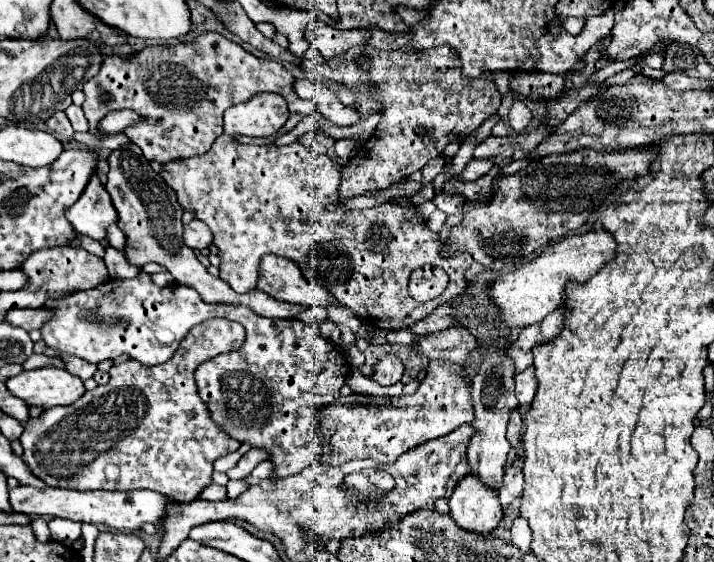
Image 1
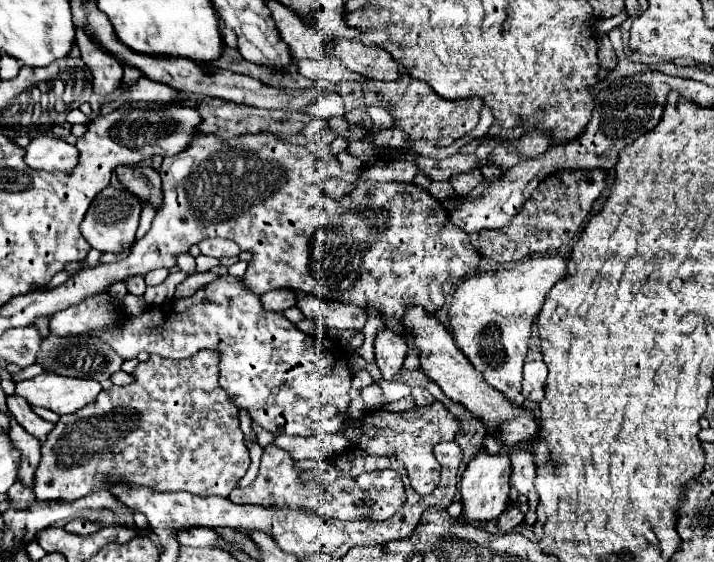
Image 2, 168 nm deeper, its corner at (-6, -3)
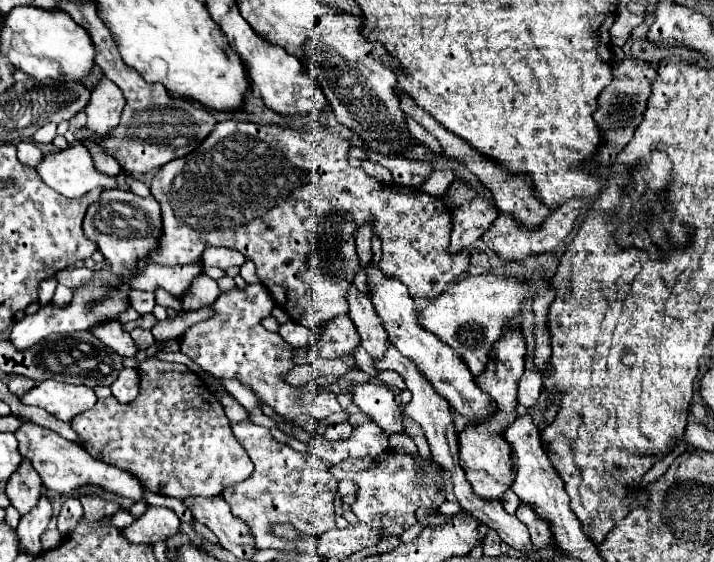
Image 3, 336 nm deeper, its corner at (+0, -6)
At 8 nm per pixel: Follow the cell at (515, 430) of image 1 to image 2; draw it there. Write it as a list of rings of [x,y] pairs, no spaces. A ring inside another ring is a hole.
[[[517,447],[515,451],[509,451],[509,459],[511,459],[511,467],[513,467],[511,485],[517,489],[519,495],[523,495],[527,499],[529,509],[535,511],[539,505],[539,493],[533,487],[535,461],[533,461],[531,453],[525,453],[521,447]]]

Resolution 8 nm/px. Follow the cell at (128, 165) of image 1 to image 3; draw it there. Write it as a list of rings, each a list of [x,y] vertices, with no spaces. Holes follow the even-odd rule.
[[[89,144],[89,146],[87,146],[87,150],[91,152],[91,158],[93,158],[95,168],[97,168],[99,172],[109,174],[109,176],[115,176],[115,174],[117,174],[117,170],[121,170],[119,162],[117,162],[113,156],[109,156],[109,154],[105,154],[103,150],[99,150],[97,146]]]

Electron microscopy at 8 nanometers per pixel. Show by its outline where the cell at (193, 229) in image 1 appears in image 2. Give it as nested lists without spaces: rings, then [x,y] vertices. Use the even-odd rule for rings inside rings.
[[[215,237],[215,239],[205,239],[199,243],[199,249],[203,255],[209,255],[209,257],[237,257],[241,253],[241,247],[237,243],[233,243],[231,239],[221,239],[221,237]]]

